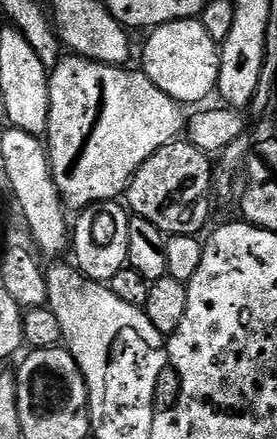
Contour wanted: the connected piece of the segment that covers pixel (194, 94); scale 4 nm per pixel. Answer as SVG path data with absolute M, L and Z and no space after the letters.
M176 17L174 20L168 20L163 26L154 27L147 36L147 43L143 46L141 69L149 76L149 80L153 80L153 84L157 84L157 88L161 88L161 92L165 92L174 102L180 104L203 102L210 94L216 93L219 84L221 50L211 39L209 32L205 32L202 21Z

